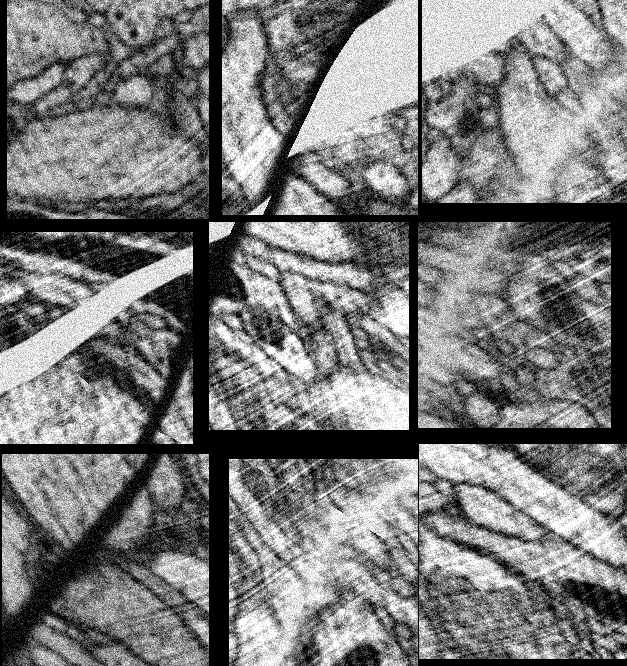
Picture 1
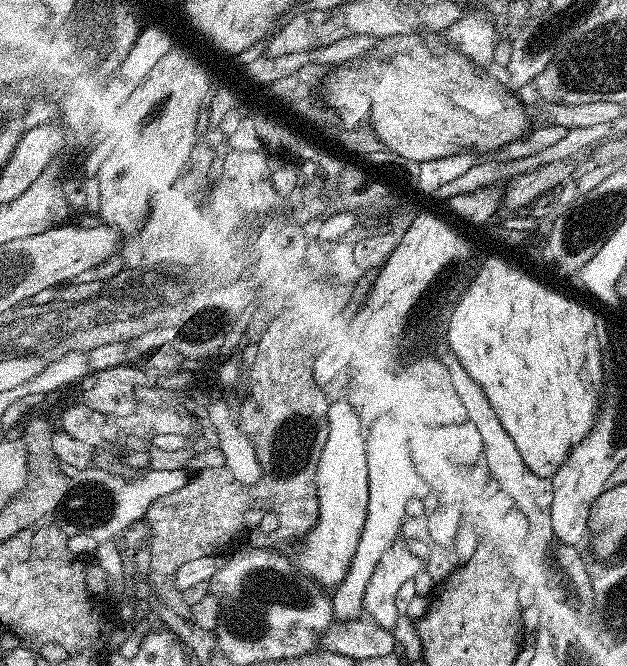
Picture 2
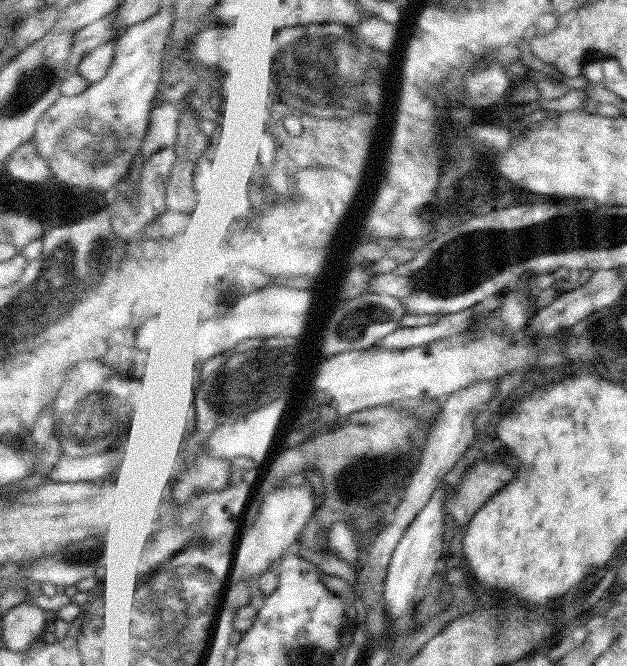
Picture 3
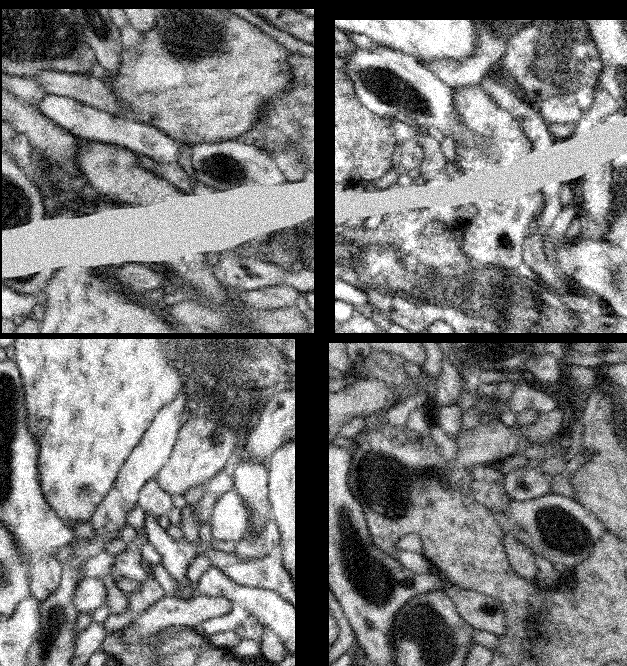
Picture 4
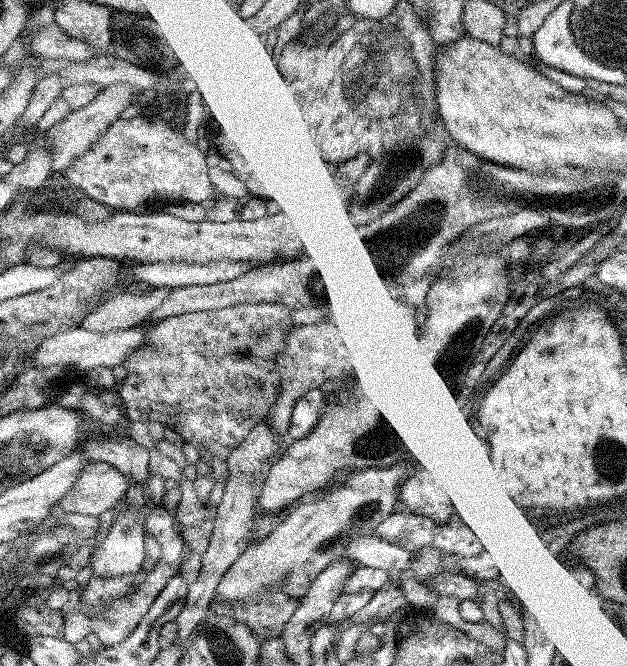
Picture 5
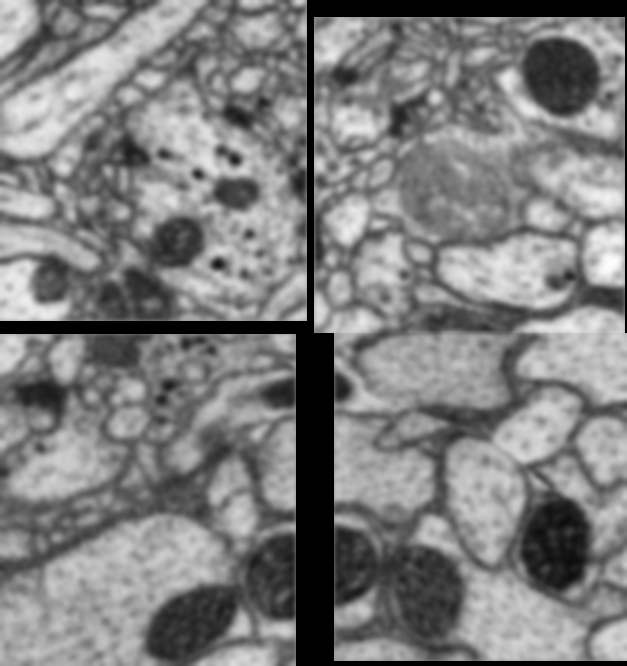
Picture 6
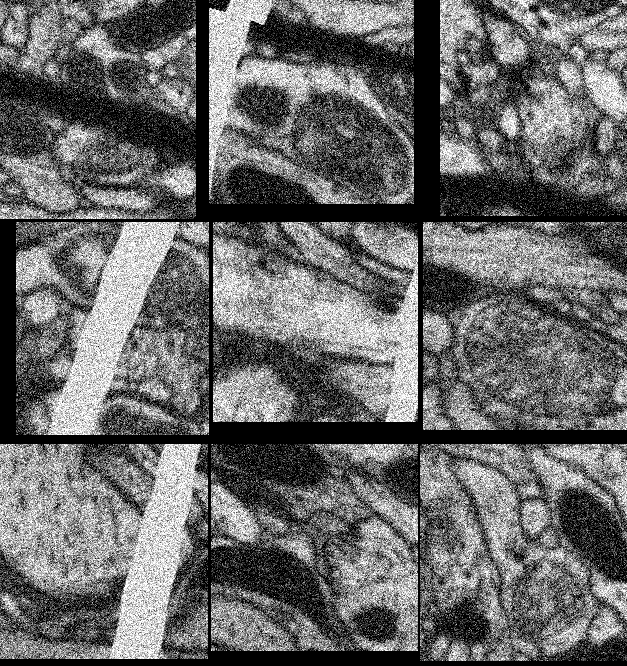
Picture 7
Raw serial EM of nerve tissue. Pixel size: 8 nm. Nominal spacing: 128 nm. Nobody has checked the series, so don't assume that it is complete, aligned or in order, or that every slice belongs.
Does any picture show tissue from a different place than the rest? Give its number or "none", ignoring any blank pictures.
6

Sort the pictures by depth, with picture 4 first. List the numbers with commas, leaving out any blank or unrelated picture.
4, 2, 5, 1, 3, 7

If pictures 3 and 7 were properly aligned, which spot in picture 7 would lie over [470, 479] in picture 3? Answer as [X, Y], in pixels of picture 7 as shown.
[145, 458]

